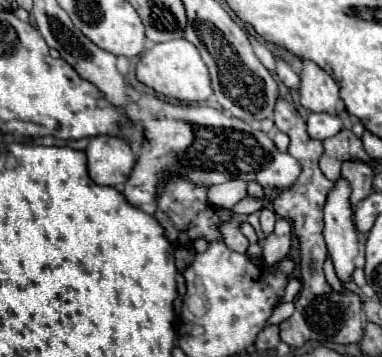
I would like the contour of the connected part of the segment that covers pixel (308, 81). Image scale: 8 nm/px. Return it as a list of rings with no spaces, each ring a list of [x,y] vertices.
[[[303,61],[301,69],[301,105],[313,113],[337,115],[339,87],[331,75],[311,61]]]

